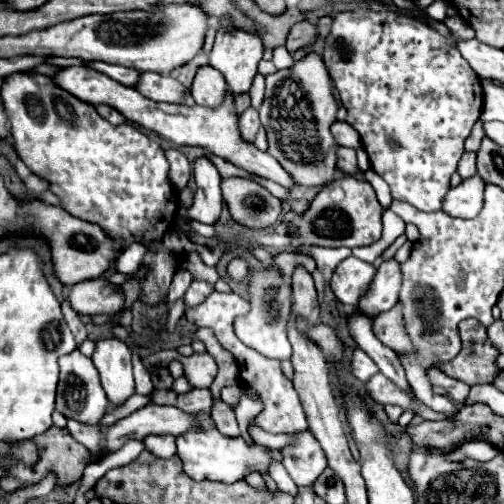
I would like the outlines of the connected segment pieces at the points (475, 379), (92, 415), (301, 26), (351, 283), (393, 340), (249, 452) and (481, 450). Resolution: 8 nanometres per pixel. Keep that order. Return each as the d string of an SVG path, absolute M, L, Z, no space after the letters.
M474 318L464 319L460 323L462 351L450 363L442 363L440 369L468 385L488 385L496 379L500 369L496 367L496 359L500 351L488 339L486 327Z
M74 351L66 357L60 357L60 383L56 393L56 411L60 411L66 419L84 421L86 425L96 425L104 417L108 409L108 397L104 397L104 389L100 385L100 377L92 359L84 357L80 351Z
M302 21L302 23L298 23L298 25L292 27L292 31L288 35L288 41L286 41L286 49L290 53L294 53L294 51L298 51L302 47L314 45L316 39L318 39L318 35L320 35L320 31L318 31L316 25L312 25L308 21Z
M348 257L338 263L334 275L330 279L330 287L338 301L346 305L356 305L368 283L372 281L376 269L356 257Z
M400 305L392 307L386 313L380 313L376 317L376 321L372 321L372 327L374 327L372 331L378 335L378 339L384 345L392 347L394 351L408 351L412 347L408 335L402 329L402 323L400 323Z
M206 429L206 431L190 431L186 435L178 437L178 457L182 459L182 469L192 477L194 481L220 481L220 483L236 483L244 481L252 471L258 471L260 475L268 475L272 461L282 461L282 449L270 449L266 445L246 441L242 437L230 439L224 437L218 429Z
M472 441L472 443L460 445L454 453L450 453L450 455L448 455L448 461L464 461L464 459L490 461L490 459L496 457L498 453L500 453L500 449L496 449L496 445L492 445L492 443Z

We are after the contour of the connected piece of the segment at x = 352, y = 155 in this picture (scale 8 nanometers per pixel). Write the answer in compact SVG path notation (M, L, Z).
M338 147L338 169L346 175L356 175L358 167L356 167L356 151L348 149L348 147Z

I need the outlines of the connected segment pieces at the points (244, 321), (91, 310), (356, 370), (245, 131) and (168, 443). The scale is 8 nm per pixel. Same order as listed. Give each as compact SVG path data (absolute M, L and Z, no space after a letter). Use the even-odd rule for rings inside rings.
M264 267L264 269L254 269L250 273L250 311L244 317L236 317L234 329L238 339L248 345L250 349L256 349L260 355L268 359L290 359L292 347L286 337L286 325L292 313L292 287L288 281L282 279L280 271L276 267Z
M88 279L72 285L66 291L66 301L78 315L114 315L124 307L124 295L120 287L108 283L106 279Z
M358 347L354 351L351 368L352 375L360 381L368 381L372 375L378 373L378 367L376 367L374 361Z
M248 107L240 121L238 121L238 129L240 129L240 135L244 135L244 141L248 143L254 143L256 139L256 133L258 133L258 127L260 127L260 119L258 119L258 111Z
M148 435L144 439L144 445L150 453L154 453L156 457L162 457L162 459L176 455L176 437L174 435Z

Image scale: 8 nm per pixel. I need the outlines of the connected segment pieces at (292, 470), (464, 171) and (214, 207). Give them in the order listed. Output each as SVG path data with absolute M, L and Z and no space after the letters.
M310 431L298 433L296 445L284 449L284 467L298 487L312 485L326 469L326 457Z
M464 153L460 163L458 163L458 173L462 179L476 175L476 153Z
M206 157L194 161L194 177L196 177L194 203L190 209L179 206L176 219L190 217L194 221L214 225L222 213L222 193L220 193L222 177Z

